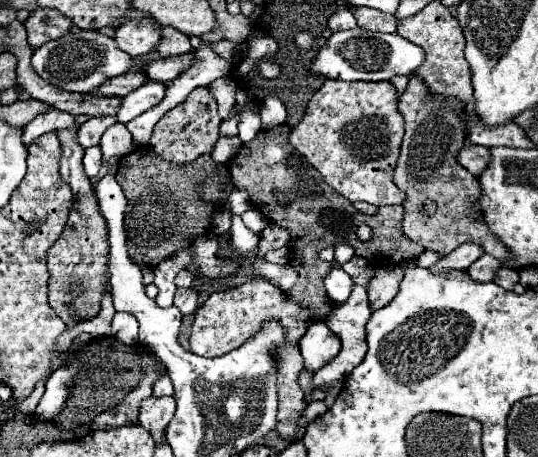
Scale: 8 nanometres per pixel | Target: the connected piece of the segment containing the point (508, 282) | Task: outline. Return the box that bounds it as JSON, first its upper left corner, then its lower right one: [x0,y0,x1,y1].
[494,266,518,290]

